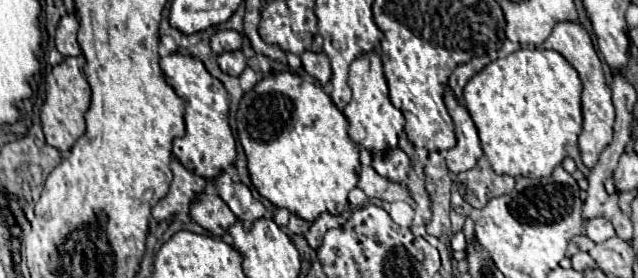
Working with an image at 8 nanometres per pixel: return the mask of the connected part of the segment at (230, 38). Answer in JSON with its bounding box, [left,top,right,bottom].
[210,30,242,54]

